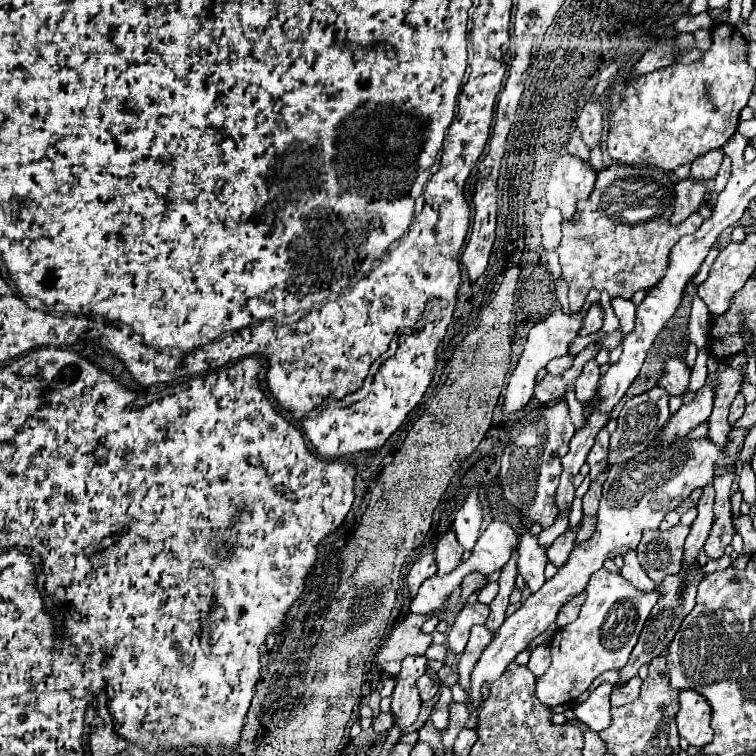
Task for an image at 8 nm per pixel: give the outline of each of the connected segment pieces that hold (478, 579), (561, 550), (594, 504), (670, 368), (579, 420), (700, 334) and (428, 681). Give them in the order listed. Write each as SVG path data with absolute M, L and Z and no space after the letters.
M471 573L463 579L463 591L461 591L461 603L467 601L467 597L475 591L475 589L481 589L487 585L487 575L483 573Z
M579 527L571 529L571 531L565 531L563 535L559 535L553 545L547 549L547 557L549 561L555 565L555 567L563 567L567 563L567 557L573 549L573 541L575 541L575 535L577 535Z
M603 471L601 477L599 477L599 481L591 483L589 491L585 493L585 497L583 497L583 513L585 513L585 515L595 515L595 513L597 513L599 499L601 499L601 489L603 489L605 479L607 479L607 471Z
M669 357L665 361L665 375L659 381L659 387L663 387L669 395L685 395L689 385L689 369L679 359Z
M569 387L565 393L565 399L567 399L567 405L569 407L569 415L573 421L575 429L580 429L585 423L584 419L584 407L576 399L574 387Z
M693 281L687 283L685 291L693 297L687 339L698 349L704 349L707 346L710 331L709 311L704 301L697 295L697 288L693 287Z
M423 675L423 677L417 679L417 689L421 693L421 701L429 701L429 699L433 699L437 695L439 685L429 675Z

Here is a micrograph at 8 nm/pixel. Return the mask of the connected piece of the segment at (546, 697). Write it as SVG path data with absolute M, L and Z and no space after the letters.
M599 569L587 583L587 601L581 607L579 619L557 629L551 647L551 667L537 679L537 697L543 705L567 705L577 699L601 673L621 669L635 647L639 633L661 597L661 585L651 593L639 593L621 573Z

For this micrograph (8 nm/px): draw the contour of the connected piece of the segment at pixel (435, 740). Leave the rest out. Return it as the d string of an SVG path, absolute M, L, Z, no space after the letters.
M427 721L427 723L419 729L419 739L425 741L425 743L429 743L435 753L443 753L443 745L439 745L439 731L433 727L431 721Z

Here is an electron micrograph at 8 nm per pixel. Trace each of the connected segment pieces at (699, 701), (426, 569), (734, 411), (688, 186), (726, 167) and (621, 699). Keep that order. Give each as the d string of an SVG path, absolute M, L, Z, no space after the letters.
M695 691L679 693L679 713L677 713L677 729L683 739L689 741L691 747L701 749L713 739L711 721L711 705L705 697Z
M425 555L425 557L421 557L421 559L413 565L413 569L409 571L409 575L407 575L409 593L415 597L415 595L417 595L417 591L419 591L419 587L421 587L421 583L423 583L425 579L433 577L435 573L437 573L435 557L433 557L433 555Z
M737 393L737 397L735 397L735 401L733 401L733 405L731 405L731 413L729 413L729 423L733 425L741 415L743 415L743 411L745 411L745 399L743 399L743 395L741 393Z
M683 179L675 187L677 191L677 203L675 203L675 213L671 217L671 223L677 225L685 221L691 213L695 213L703 205L705 197L705 183L697 179Z
M725 157L725 159L723 159L721 169L719 169L717 177L715 177L715 189L725 189L725 185L727 185L727 181L729 181L729 177L731 177L731 159L729 159L729 157Z
M633 677L623 687L615 687L611 693L611 707L619 707L619 705L627 705L627 703L635 701L635 697L639 697L639 689L641 689L639 677Z

